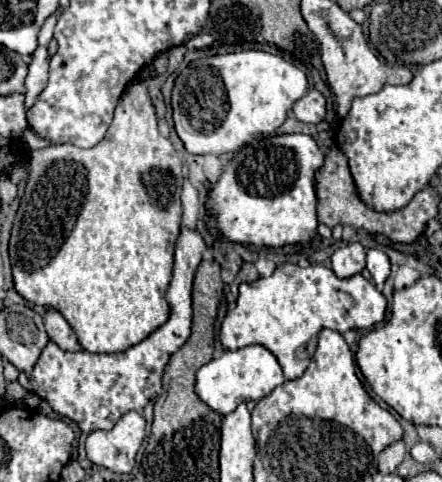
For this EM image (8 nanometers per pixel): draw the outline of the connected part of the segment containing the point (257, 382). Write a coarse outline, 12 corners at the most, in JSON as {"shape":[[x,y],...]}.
{"shape":[[252,344],[204,364],[196,394],[230,414],[286,378],[276,356]]}

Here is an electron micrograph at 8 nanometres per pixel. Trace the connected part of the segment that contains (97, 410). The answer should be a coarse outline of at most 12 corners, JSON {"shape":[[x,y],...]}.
{"shape":[[182,228],[170,318],[116,354],[48,342],[18,382],[54,412],[110,430],[162,394],[188,340],[192,280],[206,250]]}

